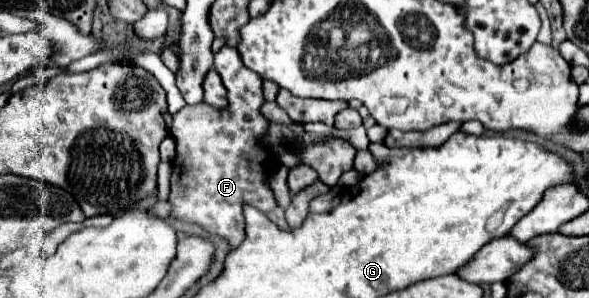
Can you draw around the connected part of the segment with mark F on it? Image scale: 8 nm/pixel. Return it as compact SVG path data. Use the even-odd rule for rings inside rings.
M221 47L215 53L215 69L227 89L229 107L217 111L207 103L197 107L185 105L173 115L171 135L177 143L177 155L173 161L171 195L173 217L201 225L205 231L215 233L237 249L245 239L243 203L249 203L265 213L277 207L273 191L267 185L267 165L275 159L267 147L259 143L269 121L259 113L263 99L261 79L253 75L237 55L235 47Z

